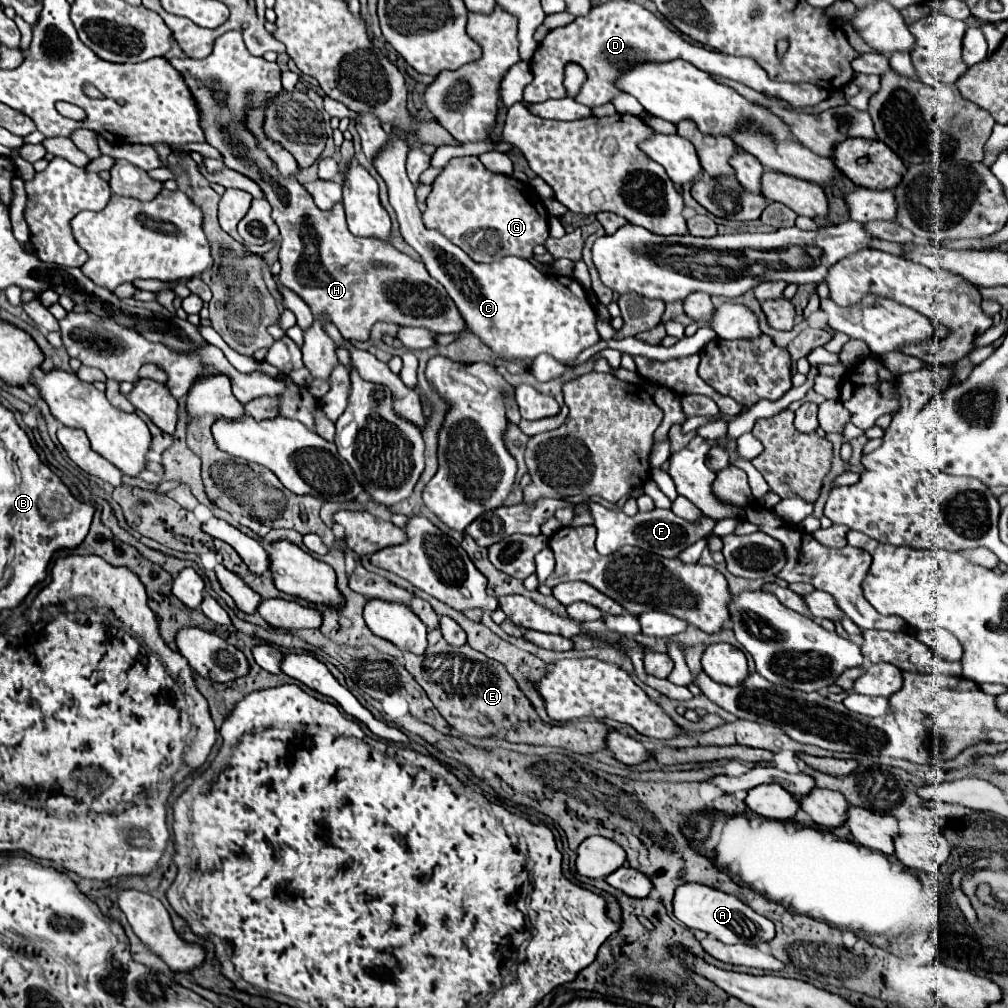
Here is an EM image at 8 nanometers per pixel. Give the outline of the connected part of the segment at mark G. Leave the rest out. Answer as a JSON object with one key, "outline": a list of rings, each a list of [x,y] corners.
{"outline":[[[459,157],[447,163],[447,167],[433,183],[433,191],[427,197],[427,211],[423,213],[423,225],[427,229],[435,229],[441,235],[445,235],[451,243],[461,247],[475,263],[493,263],[507,255],[523,259],[533,257],[533,249],[537,245],[543,245],[549,237],[547,219],[547,211],[541,199],[535,195],[535,191],[531,191],[525,183],[513,177],[485,169],[477,157]]]}

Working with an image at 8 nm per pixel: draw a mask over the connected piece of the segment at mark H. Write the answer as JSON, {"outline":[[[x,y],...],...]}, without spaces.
{"outline":[[[235,31],[221,35],[213,45],[213,53],[205,59],[171,57],[169,63],[183,77],[199,107],[199,127],[203,127],[205,143],[221,153],[225,167],[253,179],[271,203],[271,217],[281,231],[279,281],[295,291],[313,313],[313,325],[305,329],[301,351],[303,363],[315,379],[329,379],[329,371],[337,363],[337,343],[325,333],[325,321],[331,321],[343,339],[357,341],[367,341],[377,321],[425,327],[437,333],[461,333],[467,329],[453,299],[427,273],[423,263],[413,261],[381,239],[351,235],[341,203],[335,203],[329,211],[317,209],[305,187],[291,175],[283,177],[259,147],[259,141],[247,129],[245,117],[251,107],[283,91],[277,63],[253,57]]]}

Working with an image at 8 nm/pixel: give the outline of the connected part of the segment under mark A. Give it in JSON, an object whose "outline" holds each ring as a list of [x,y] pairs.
{"outline":[[[685,883],[677,887],[675,897],[673,897],[673,915],[687,927],[699,929],[709,933],[711,937],[719,939],[721,943],[745,943],[745,945],[759,945],[769,943],[775,937],[775,925],[755,913],[751,907],[747,907],[741,899],[735,895],[727,895],[719,889],[713,887],[703,887],[699,883]]]}

